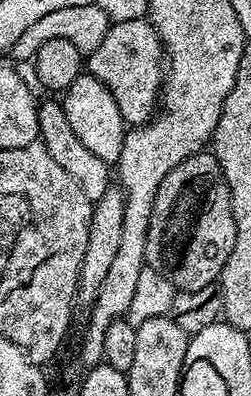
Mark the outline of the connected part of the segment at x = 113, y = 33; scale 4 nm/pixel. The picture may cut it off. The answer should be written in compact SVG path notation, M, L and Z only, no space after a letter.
M148 19L119 20L110 23L103 42L87 56L88 75L94 76L115 98L119 114L126 125L145 124L159 104L163 79L163 49L161 39Z

